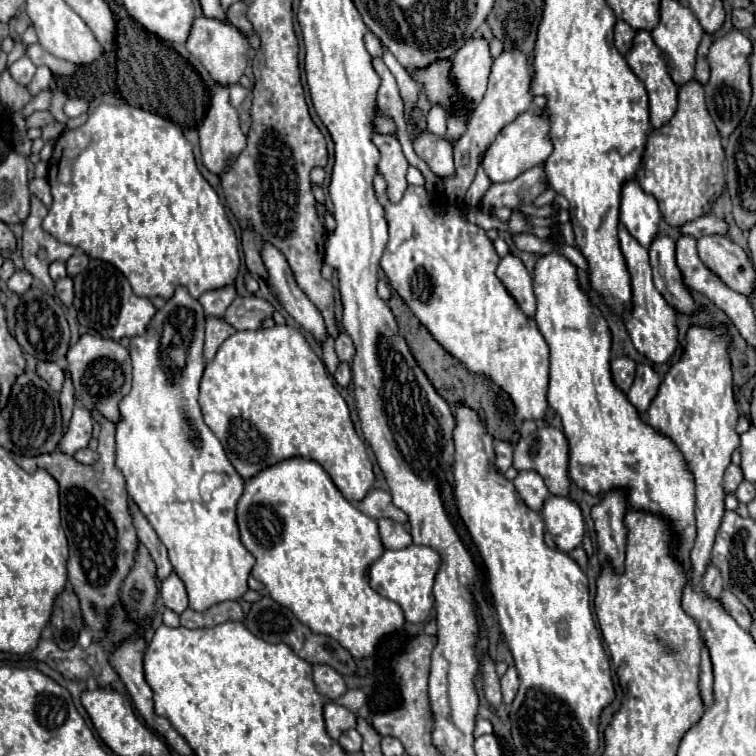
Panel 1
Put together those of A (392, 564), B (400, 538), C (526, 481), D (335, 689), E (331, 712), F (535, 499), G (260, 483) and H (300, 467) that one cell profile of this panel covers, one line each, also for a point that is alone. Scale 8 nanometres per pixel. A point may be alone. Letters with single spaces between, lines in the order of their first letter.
A
B
C F
D
E
G H

